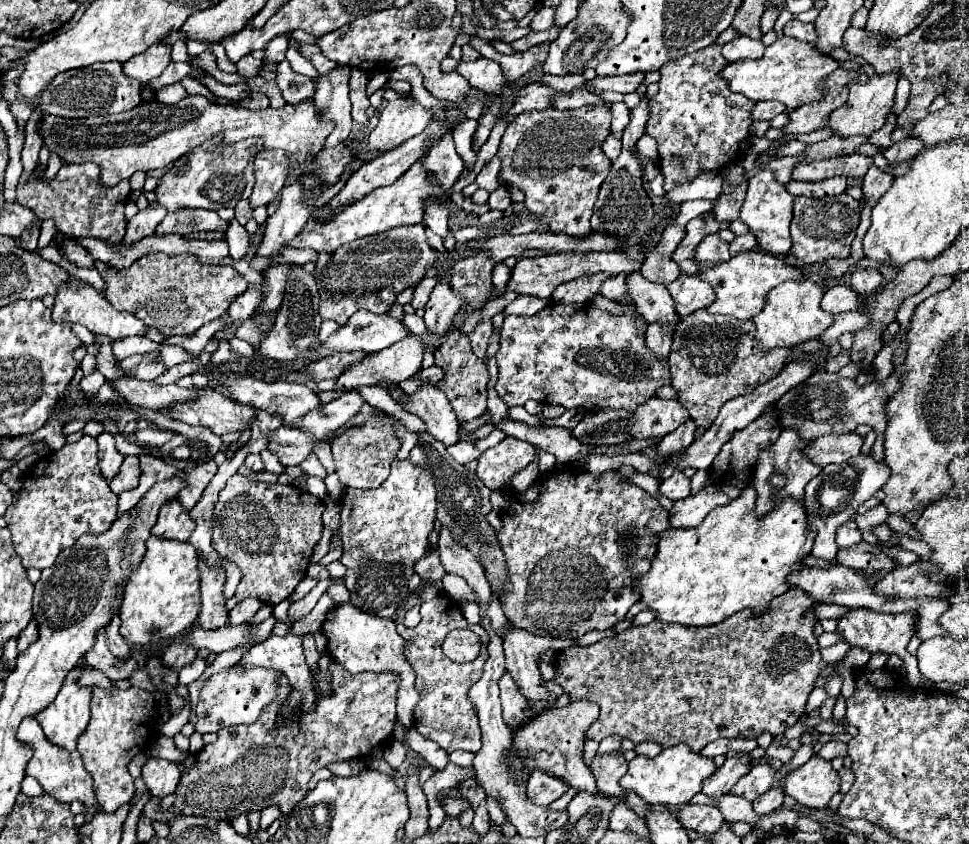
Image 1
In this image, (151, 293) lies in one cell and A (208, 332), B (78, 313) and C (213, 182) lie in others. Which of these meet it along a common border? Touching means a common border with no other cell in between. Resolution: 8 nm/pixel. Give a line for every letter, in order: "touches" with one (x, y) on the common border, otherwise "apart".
A: touches (203, 325)
B: touches (123, 310)
C: apart

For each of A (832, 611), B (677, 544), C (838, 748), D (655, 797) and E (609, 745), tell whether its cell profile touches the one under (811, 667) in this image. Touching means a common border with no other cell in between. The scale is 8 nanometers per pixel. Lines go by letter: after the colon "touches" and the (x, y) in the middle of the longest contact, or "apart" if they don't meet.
A: touches (814, 612)
B: touches (726, 618)
C: apart
D: touches (685, 744)
E: touches (611, 735)

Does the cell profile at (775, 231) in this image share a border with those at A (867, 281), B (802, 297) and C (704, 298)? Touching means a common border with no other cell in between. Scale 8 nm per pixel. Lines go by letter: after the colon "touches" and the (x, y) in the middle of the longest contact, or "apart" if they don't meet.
A: apart
B: apart
C: apart

